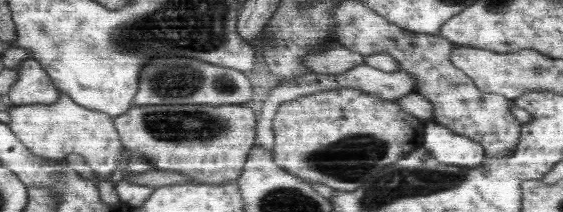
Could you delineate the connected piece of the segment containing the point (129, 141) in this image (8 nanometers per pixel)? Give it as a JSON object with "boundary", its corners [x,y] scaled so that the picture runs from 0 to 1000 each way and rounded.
{"boundary":[[[432,491],[240,495],[220,542],[204,552],[202,594],[218,689],[231,717],[247,717],[250,736],[261,741],[279,802],[316,811],[348,868],[353,858],[378,877],[407,868],[426,840],[453,651],[453,538]]]}

